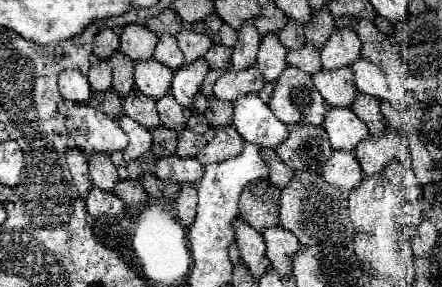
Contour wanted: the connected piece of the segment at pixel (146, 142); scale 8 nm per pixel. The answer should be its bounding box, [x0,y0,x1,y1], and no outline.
[111,115,153,167]

